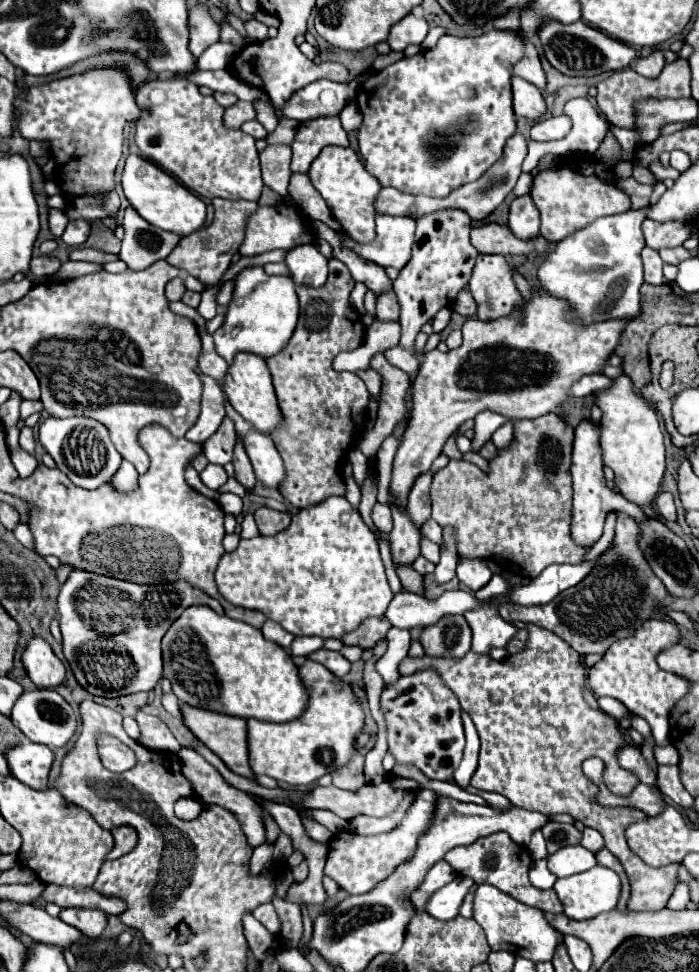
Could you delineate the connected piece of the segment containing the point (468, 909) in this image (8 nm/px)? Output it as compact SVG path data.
M474 885L471 891L467 894L462 907L460 908L459 915L465 918L472 918L473 917L473 898L475 895L475 891L478 885Z

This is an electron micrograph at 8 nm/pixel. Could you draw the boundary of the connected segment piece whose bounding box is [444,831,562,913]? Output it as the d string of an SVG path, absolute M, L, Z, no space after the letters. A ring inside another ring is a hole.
M500 831L500 833L492 833L488 837L480 837L476 843L468 845L468 847L452 849L452 853L447 853L444 860L452 865L452 869L456 873L472 877L478 885L490 883L494 887L500 887L504 893L512 895L520 903L538 907L546 913L562 913L562 905L560 905L560 899L556 897L554 889L544 891L544 889L530 885L528 871L530 871L530 865L532 865L532 857L530 857L530 853L522 853L522 851L526 851L524 845L514 843L512 837L508 837L508 833Z

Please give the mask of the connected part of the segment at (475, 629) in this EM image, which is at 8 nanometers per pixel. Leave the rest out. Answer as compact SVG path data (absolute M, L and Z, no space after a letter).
M476 609L464 613L472 629L472 653L490 655L492 649L506 649L508 641L518 633L518 627L500 619L496 609Z

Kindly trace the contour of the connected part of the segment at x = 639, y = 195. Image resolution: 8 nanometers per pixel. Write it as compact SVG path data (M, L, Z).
M633 177L622 179L616 185L630 195L634 209L644 207L644 205L650 203L650 193L652 193L654 185L642 185L642 183L638 183Z

